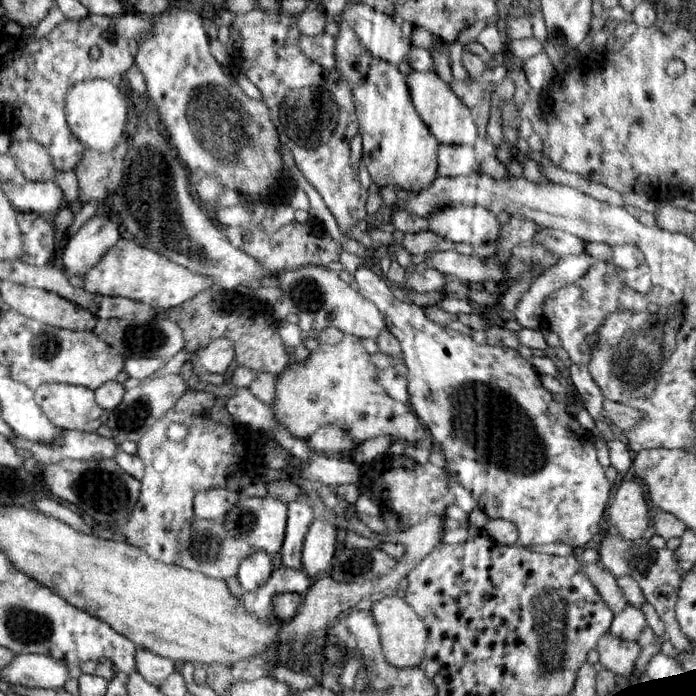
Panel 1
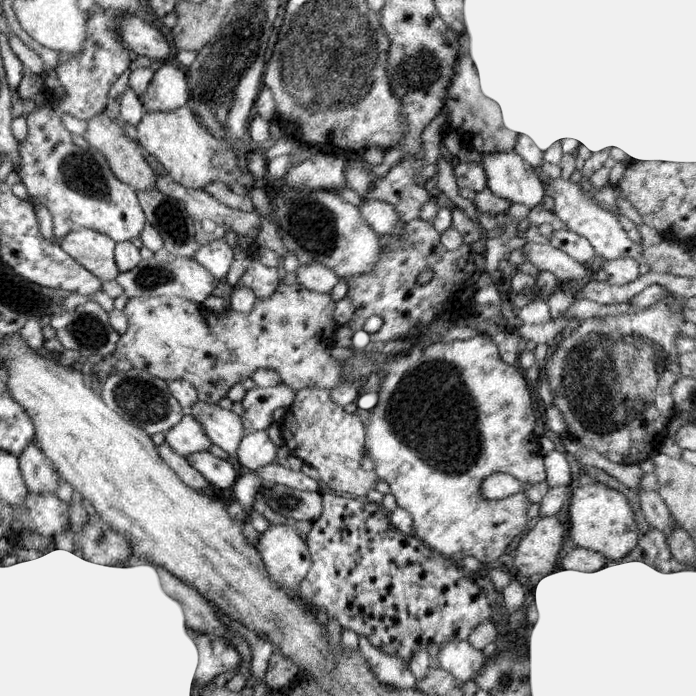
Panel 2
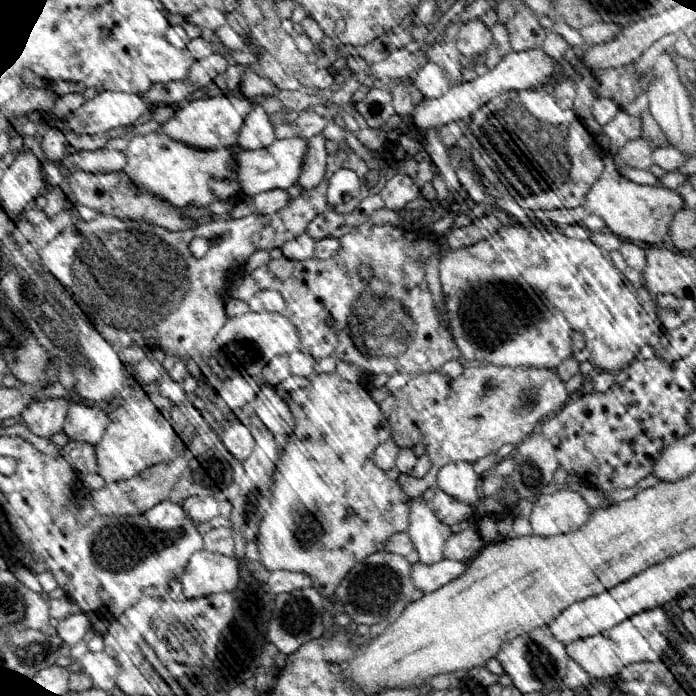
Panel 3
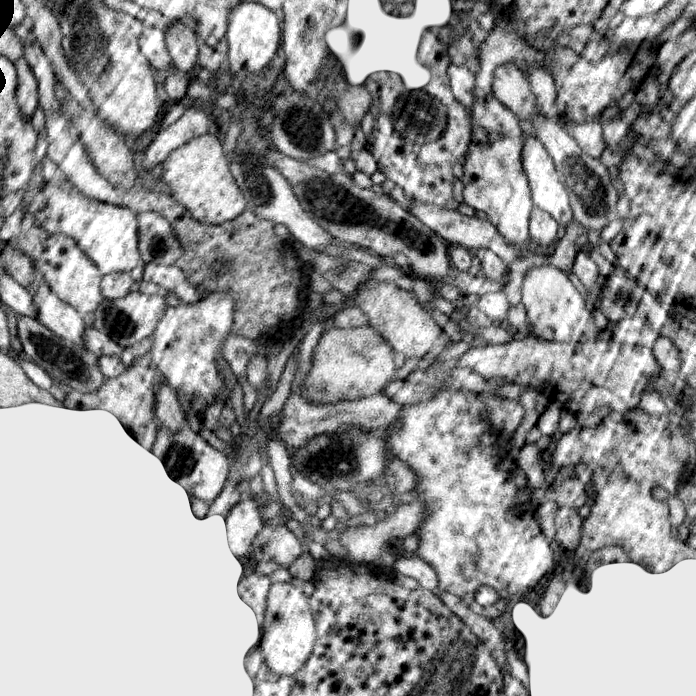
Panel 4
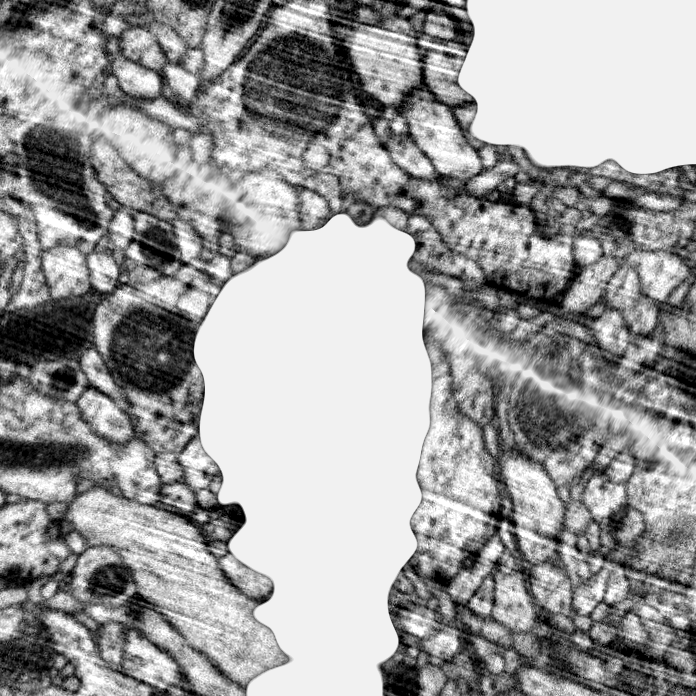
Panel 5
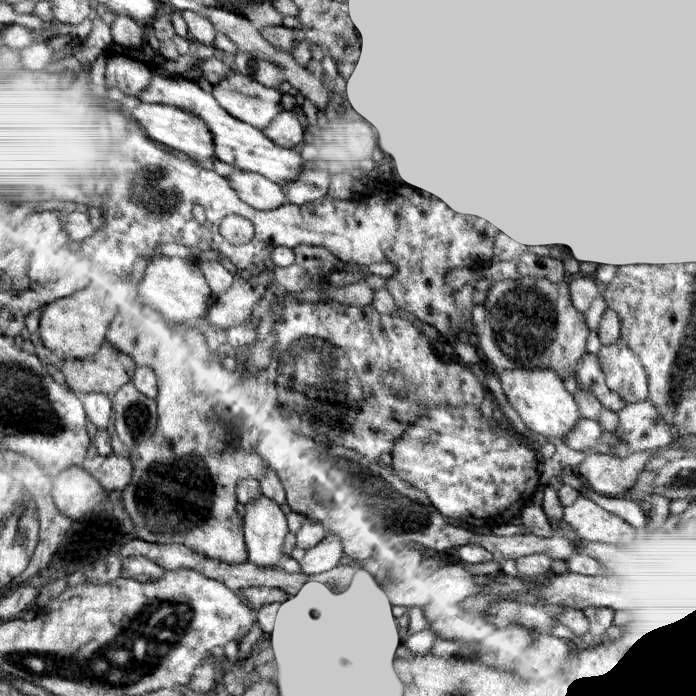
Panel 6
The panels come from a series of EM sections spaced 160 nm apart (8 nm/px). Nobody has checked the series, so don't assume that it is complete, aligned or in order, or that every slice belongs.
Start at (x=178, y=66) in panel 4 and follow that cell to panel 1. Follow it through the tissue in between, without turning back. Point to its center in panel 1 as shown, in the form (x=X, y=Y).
(x=33, y=160)

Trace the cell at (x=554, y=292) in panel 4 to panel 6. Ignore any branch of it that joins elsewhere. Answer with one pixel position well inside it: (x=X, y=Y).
(x=237, y=143)

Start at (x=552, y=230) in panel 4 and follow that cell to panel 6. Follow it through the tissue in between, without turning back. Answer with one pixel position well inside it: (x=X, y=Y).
(x=288, y=130)

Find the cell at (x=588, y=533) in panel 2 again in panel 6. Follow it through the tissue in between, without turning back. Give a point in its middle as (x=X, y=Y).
(x=541, y=401)

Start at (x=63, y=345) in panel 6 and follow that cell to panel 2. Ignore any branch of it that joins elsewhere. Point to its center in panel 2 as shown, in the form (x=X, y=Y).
(x=192, y=157)

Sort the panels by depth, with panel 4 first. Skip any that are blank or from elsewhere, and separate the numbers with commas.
4, 1, 2, 3, 5, 6

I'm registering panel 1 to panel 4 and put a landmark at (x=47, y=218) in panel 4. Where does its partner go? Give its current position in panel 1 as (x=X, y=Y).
(x=16, y=363)

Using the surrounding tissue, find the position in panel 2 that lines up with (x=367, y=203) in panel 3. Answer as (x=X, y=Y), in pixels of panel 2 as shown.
(x=491, y=248)

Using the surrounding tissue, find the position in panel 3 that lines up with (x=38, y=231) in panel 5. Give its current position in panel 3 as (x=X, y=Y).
(x=169, y=585)

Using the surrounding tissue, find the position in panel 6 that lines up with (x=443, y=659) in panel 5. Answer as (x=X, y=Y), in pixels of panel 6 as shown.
(x=557, y=592)

